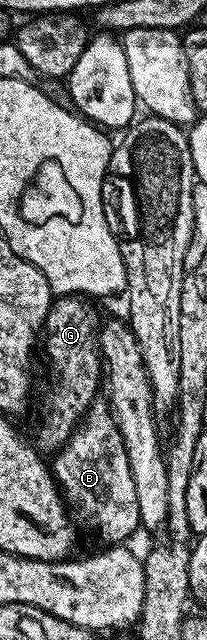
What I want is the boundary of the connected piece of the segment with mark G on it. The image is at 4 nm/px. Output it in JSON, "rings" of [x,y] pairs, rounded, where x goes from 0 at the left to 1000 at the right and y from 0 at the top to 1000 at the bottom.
{"rings":[[[319,459],[256,470],[213,497],[203,541],[213,534],[232,572],[251,577],[251,605],[193,641],[193,661],[174,666],[174,684],[164,683],[164,695],[198,706],[304,703],[406,648],[469,627],[464,608],[478,603],[488,608],[493,603],[493,561],[473,539],[464,484],[440,475],[449,477],[420,464]]]}

